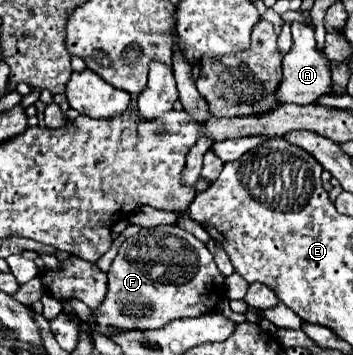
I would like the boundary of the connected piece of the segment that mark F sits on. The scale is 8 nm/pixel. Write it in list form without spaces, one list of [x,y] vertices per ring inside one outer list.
[[[180,226],[142,228],[120,246],[108,270],[108,292],[100,308],[92,310],[92,322],[102,336],[128,330],[154,330],[176,318],[208,314],[222,298],[224,276],[208,248],[196,236]]]

